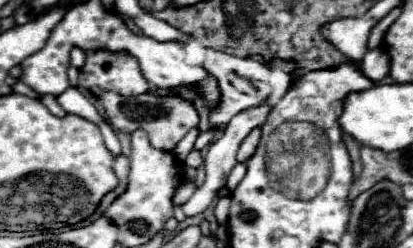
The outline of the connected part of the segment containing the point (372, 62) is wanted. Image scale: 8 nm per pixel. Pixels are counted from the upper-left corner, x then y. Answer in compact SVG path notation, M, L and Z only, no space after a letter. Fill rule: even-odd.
M372 49L364 55L362 59L362 69L364 69L364 75L370 77L374 83L378 83L380 79L384 79L388 75L388 55L382 51L382 49Z

